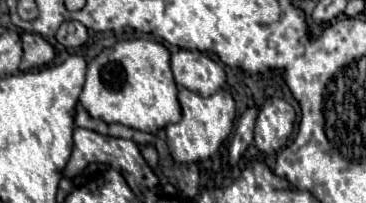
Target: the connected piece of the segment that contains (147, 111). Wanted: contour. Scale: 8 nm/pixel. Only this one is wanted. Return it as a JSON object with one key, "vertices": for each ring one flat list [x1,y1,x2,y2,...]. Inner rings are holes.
{"vertices":[[153,39,119,41,95,55,87,65,87,81,79,101,95,119,121,123,147,133,157,133,181,117,177,85,169,69,169,51]]}

